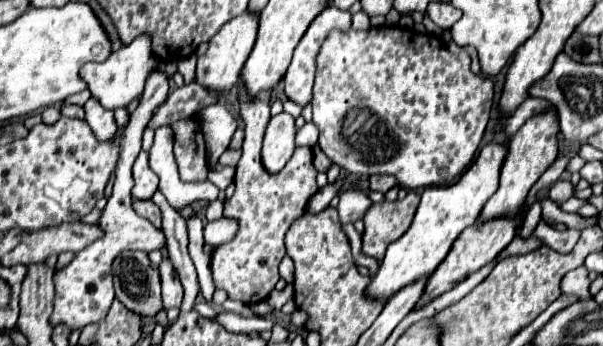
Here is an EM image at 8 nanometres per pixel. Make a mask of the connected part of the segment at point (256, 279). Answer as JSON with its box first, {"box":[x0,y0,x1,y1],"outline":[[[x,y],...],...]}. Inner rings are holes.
{"box":[210,81,318,305],"outline":[[[238,81],[238,101],[240,115],[246,123],[246,139],[242,145],[242,157],[236,165],[236,191],[230,199],[224,199],[224,217],[238,221],[238,231],[232,241],[214,247],[210,261],[216,289],[224,289],[230,299],[240,301],[244,305],[264,301],[278,283],[278,265],[286,255],[284,235],[290,229],[292,221],[306,213],[308,199],[318,191],[318,173],[312,165],[310,147],[298,147],[294,151],[294,157],[276,175],[270,175],[260,161],[262,137],[266,121],[270,121],[270,93],[272,89],[250,97],[244,81]]]}

